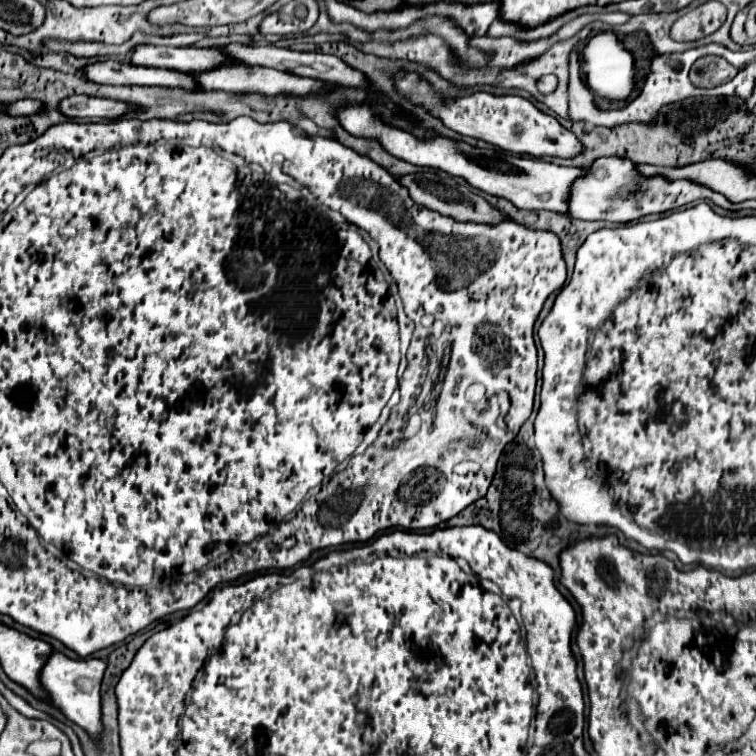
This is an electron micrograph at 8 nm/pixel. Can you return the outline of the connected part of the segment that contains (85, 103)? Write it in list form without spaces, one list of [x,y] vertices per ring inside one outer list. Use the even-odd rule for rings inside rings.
[[[73,95],[73,97],[63,99],[57,109],[61,115],[69,119],[103,119],[103,117],[117,119],[133,111],[133,105],[125,105],[119,101],[109,101],[109,99]]]

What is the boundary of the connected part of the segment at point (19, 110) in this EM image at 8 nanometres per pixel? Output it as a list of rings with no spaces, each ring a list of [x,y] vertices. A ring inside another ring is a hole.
[[[23,99],[23,101],[17,101],[9,107],[9,113],[11,115],[33,115],[33,113],[39,113],[41,111],[41,103],[39,101],[31,101],[31,99]]]

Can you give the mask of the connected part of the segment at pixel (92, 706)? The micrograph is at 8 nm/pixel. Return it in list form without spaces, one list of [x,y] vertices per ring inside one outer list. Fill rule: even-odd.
[[[53,651],[47,657],[47,661],[45,661],[45,665],[43,665],[41,673],[39,673],[41,687],[49,693],[51,701],[67,715],[67,719],[71,719],[73,723],[87,729],[87,733],[91,737],[97,737],[97,733],[101,733],[99,689],[101,689],[103,671],[105,671],[105,661],[103,659],[95,659],[95,657],[71,659],[61,651]]]

